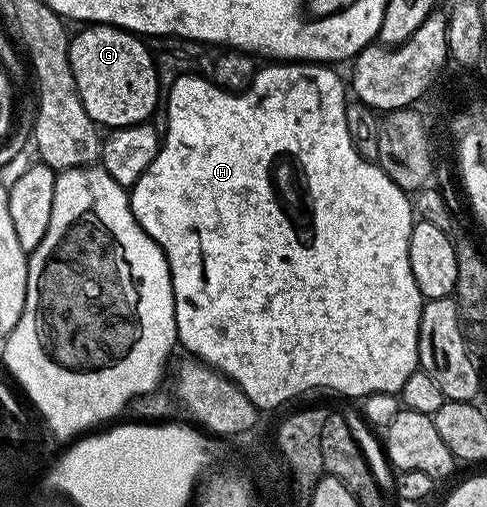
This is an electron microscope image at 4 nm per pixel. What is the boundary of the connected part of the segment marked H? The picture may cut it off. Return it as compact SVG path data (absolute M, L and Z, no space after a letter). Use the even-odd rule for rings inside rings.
M268 63L268 64L265 64L265 65L268 65L268 66L266 66L266 67L265 67L265 69L264 69L264 66L263 66L263 67L260 67L260 68L257 68L257 71L256 71L256 77L255 77L255 78L254 78L254 80L252 80L252 83L251 83L251 85L249 85L249 86L248 86L248 88L247 88L247 89L245 89L245 90L243 90L243 91L241 91L241 92L239 92L239 93L232 93L232 92L231 92L231 91L230 91L230 90L229 90L229 89L220 89L220 88L219 88L219 87L217 87L217 85L215 85L215 83L213 83L213 82L212 82L212 81L211 81L211 79L209 79L209 78L208 78L208 77L207 77L207 76L204 76L204 77L195 77L195 75L196 75L196 73L195 73L195 72L192 72L192 71L191 71L191 72L185 72L185 73L184 73L184 74L183 74L183 75L180 75L180 76L177 76L177 77L176 77L176 78L175 78L175 81L174 81L174 83L173 83L173 85L172 85L172 86L170 86L170 88L169 88L169 89L167 89L167 91L166 91L166 105L167 105L167 101L168 101L168 130L167 130L167 129L166 129L166 128L165 128L165 129L164 129L164 130L163 130L163 133L162 133L162 140L161 140L161 142L160 142L160 150L159 150L159 151L158 151L158 155L157 155L157 156L156 156L156 158L155 158L155 159L154 159L154 163L150 163L150 167L146 167L146 175L142 175L142 179L138 179L138 183L137 183L137 184L136 184L136 185L133 185L133 186L131 186L131 189L130 189L130 200L131 200L131 202L132 202L132 214L134 214L134 215L135 215L135 216L136 216L136 218L137 218L137 219L138 219L138 223L139 223L139 224L140 224L140 226L141 226L141 227L142 227L142 228L144 228L144 230L145 230L145 231L146 231L146 235L150 235L150 239L154 239L154 243L158 243L158 247L159 247L159 248L160 248L160 250L161 250L161 251L163 251L163 253L164 253L164 258L166 258L166 259L167 259L167 261L168 261L168 270L169 270L169 271L170 271L170 279L171 279L171 280L172 280L172 290L173 290L173 291L174 291L174 315L175 315L175 316L176 316L176 336L177 336L177 338L178 338L178 341L179 341L179 344L180 344L180 345L181 345L181 346L182 346L182 349L183 349L183 345L184 345L184 350L183 350L183 352L184 352L184 353L185 353L185 354L188 354L188 355L191 355L191 356L193 356L193 357L195 357L195 358L196 358L196 360L197 360L197 361L203 361L203 362L204 362L204 364L206 364L206 365L210 365L210 366L212 366L212 368L213 368L213 369L215 369L215 370L216 370L216 372L217 372L217 373L223 373L223 374L224 374L224 376L225 376L225 377L229 377L229 379L231 379L231 381L233 381L233 382L234 382L234 384L235 384L235 385L237 385L237 387L238 387L238 388L240 388L240 390L242 390L242 392L244 392L244 393L245 393L245 395L246 395L246 396L247 396L247 397L249 397L249 398L250 398L250 399L251 399L251 401L253 401L253 402L254 402L254 403L255 403L255 405L256 405L256 408L257 408L257 410L260 410L260 411L264 411L264 409L276 409L276 408L278 408L278 407L279 407L279 405L280 405L280 404L282 404L282 403L283 403L283 401L288 401L288 400L290 400L290 399L291 399L291 397L296 397L296 396L298 396L298 395L299 395L299 393L308 393L308 392L310 392L310 391L311 391L311 389L333 389L333 391L334 391L334 392L336 392L336 393L345 393L345 395L346 395L346 396L348 396L348 397L357 397L357 399L363 399L363 398L366 398L366 397L368 397L368 396L370 396L370 394L371 394L371 393L394 393L394 394L399 394L399 392L400 392L400 389L401 389L401 388L402 388L402 387L403 387L403 386L404 386L404 384L405 384L405 383L406 383L406 379L410 379L410 375L411 375L411 374L412 374L412 373L414 373L414 372L417 372L417 369L418 369L418 366L419 366L419 363L420 363L420 356L419 356L419 355L418 355L418 331L419 331L419 330L420 330L420 313L421 313L421 312L422 312L422 310L424 310L424 302L425 302L425 298L423 298L423 297L421 297L421 295L420 295L420 292L419 292L419 291L418 291L418 283L414 283L414 271L410 271L410 255L409 255L409 254L408 254L408 240L409 240L409 239L410 239L410 235L411 235L411 234L412 234L412 227L413 227L413 224L414 224L414 205L413 205L413 202L412 202L412 201L411 201L411 200L410 200L410 197L409 197L409 194L408 194L408 193L407 193L407 192L405 192L405 190L403 190L403 189L399 189L399 188L398 188L398 187L397 187L397 185L396 185L396 184L395 184L395 183L394 183L394 182L392 182L392 181L391 181L391 179L390 179L390 178L389 178L389 177L388 177L388 176L386 176L386 174L385 174L385 173L384 173L384 170L383 170L383 169L381 169L381 168L380 168L380 166L379 166L379 164L376 164L376 163L373 163L373 162L372 162L372 161L371 161L371 160L368 160L368 159L366 159L366 158L364 158L364 157L360 157L360 155L359 155L359 153L358 153L358 151L357 151L357 150L356 150L356 149L355 149L355 145L354 145L354 143L353 143L353 142L352 142L352 139L351 139L351 135L350 135L350 131L348 131L348 130L347 130L347 104L346 104L346 98L345 98L345 99L344 99L344 89L345 89L345 93L346 93L346 81L345 81L345 78L344 78L344 81L343 81L343 79L342 79L342 78L340 78L340 77L339 77L339 75L338 75L338 74L336 74L336 73L335 73L335 71L334 71L334 70L332 70L332 69L335 69L335 68L332 68L332 67L329 67L329 66L328 66L328 65L327 65L327 64L324 64L324 63Z

